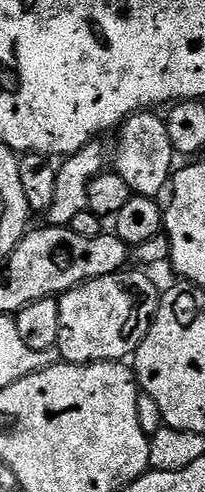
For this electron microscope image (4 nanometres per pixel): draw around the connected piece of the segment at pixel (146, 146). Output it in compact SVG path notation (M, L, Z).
M143 111L134 114L133 117L126 118L120 126L120 132L117 134L118 146L112 149L112 169L120 175L120 179L124 179L124 183L128 183L131 194L140 197L159 196L158 192L165 190L171 184L172 174L175 172L176 154L172 147L172 139L168 139L168 127L165 120L161 116L157 117L157 112Z

